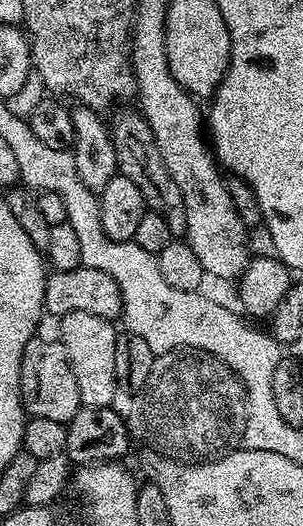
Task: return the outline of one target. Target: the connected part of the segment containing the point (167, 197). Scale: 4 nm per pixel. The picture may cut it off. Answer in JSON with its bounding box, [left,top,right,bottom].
[110,109,187,235]

